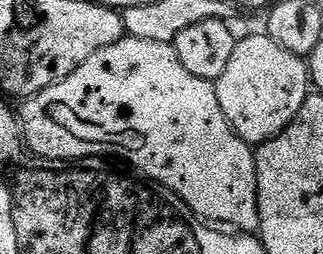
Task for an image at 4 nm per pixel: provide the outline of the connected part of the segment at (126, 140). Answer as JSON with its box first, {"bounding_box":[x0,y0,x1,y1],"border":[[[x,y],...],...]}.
{"bounding_box":[19,37,260,233],"border":[[[128,37],[121,39],[115,45],[107,45],[107,49],[99,49],[99,53],[87,57],[87,61],[83,61],[83,65],[79,65],[79,69],[75,69],[75,73],[71,73],[71,77],[43,89],[31,99],[24,100],[22,107],[25,108],[20,108],[19,115],[22,120],[27,121],[27,147],[34,156],[42,159],[76,161],[118,155],[119,158],[126,159],[130,163],[126,164],[130,168],[136,169],[146,179],[160,183],[161,186],[174,191],[196,213],[198,220],[208,221],[213,225],[224,225],[237,233],[253,233],[260,228],[259,201],[257,200],[257,161],[254,148],[237,136],[223,117],[223,109],[219,109],[216,86],[210,80],[195,77],[195,73],[187,73],[187,69],[183,69],[183,61],[179,61],[179,53],[175,53],[172,43],[143,41]]]}

